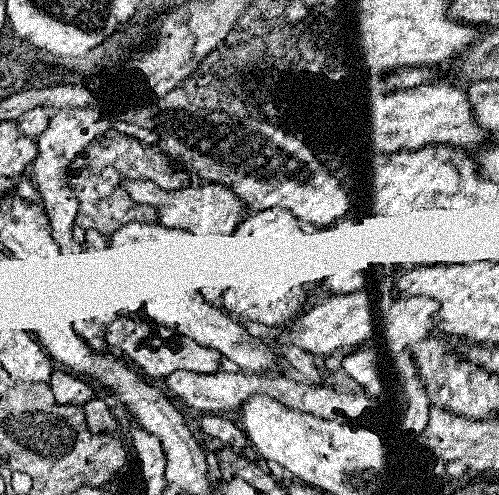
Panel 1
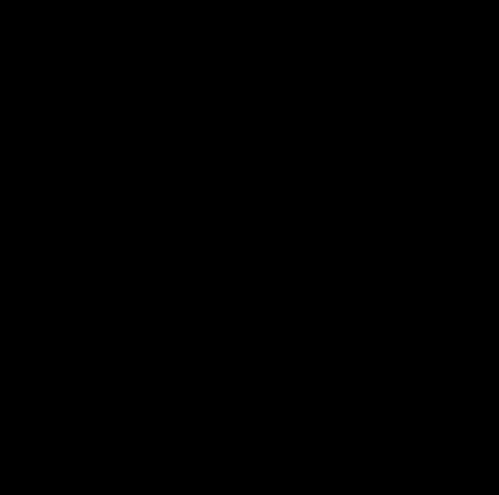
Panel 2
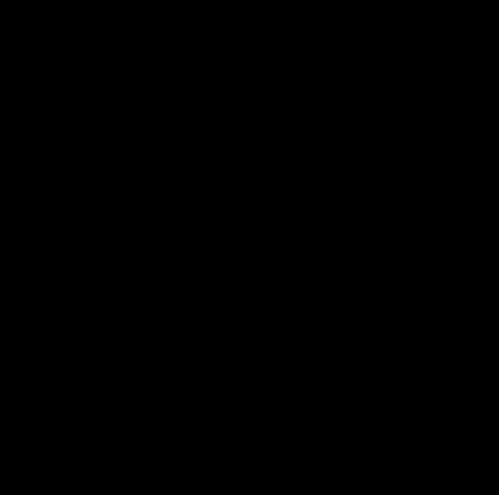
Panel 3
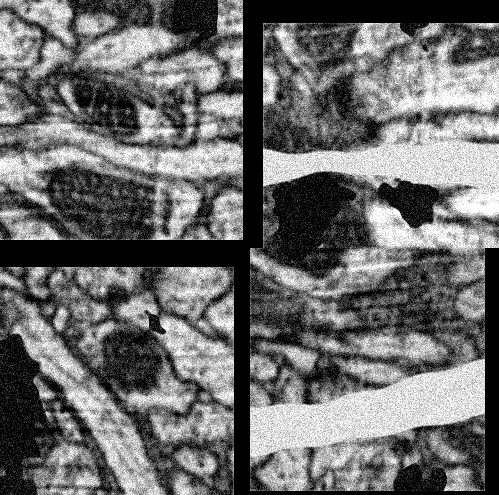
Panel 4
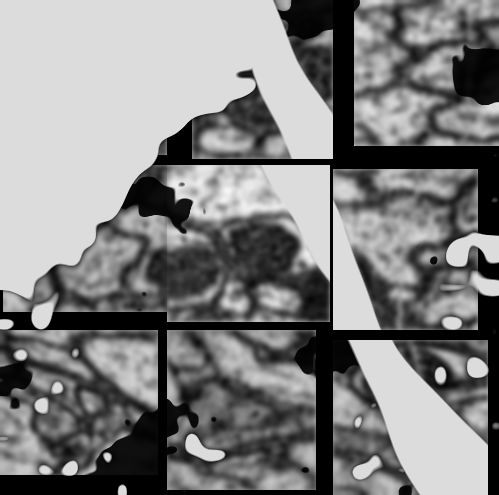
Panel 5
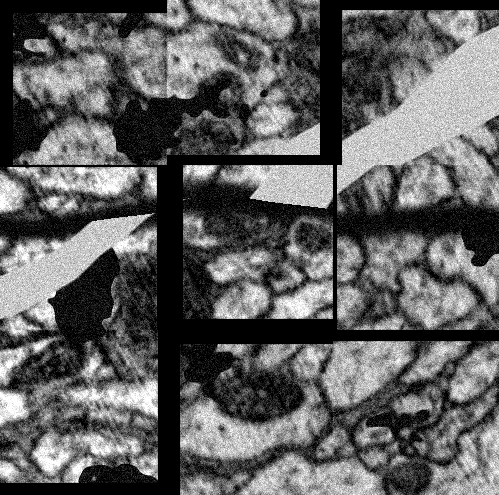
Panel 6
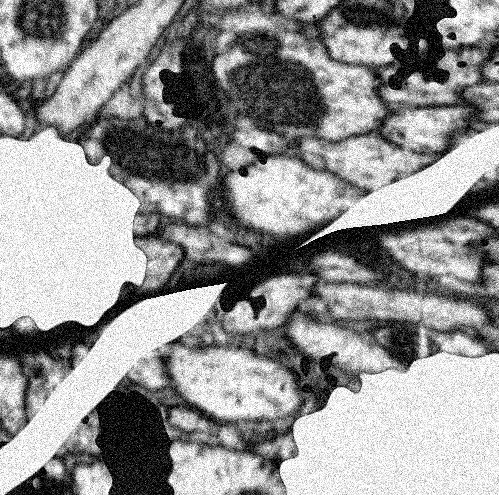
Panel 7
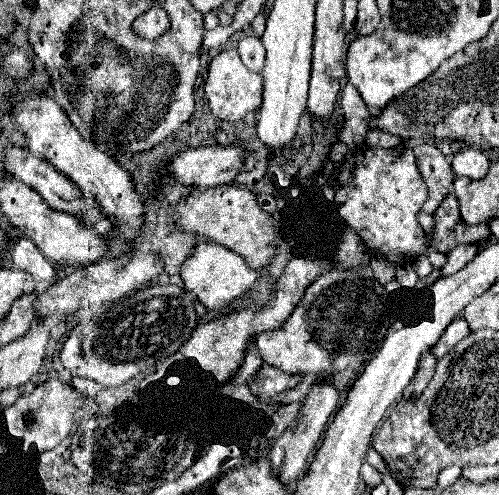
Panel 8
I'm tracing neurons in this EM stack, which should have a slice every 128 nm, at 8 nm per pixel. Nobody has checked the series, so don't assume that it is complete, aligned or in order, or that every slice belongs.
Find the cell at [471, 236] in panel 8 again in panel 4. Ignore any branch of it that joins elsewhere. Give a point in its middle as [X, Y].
[286, 474]

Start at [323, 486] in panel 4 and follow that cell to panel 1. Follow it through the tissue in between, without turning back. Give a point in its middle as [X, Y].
[99, 241]

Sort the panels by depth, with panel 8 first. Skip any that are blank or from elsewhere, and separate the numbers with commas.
8, 4, 1, 7, 5, 6

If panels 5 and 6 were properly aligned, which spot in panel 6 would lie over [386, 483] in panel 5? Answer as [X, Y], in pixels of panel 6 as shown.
[72, 448]

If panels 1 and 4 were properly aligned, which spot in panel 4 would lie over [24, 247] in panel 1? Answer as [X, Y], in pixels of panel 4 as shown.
[2, 313]

